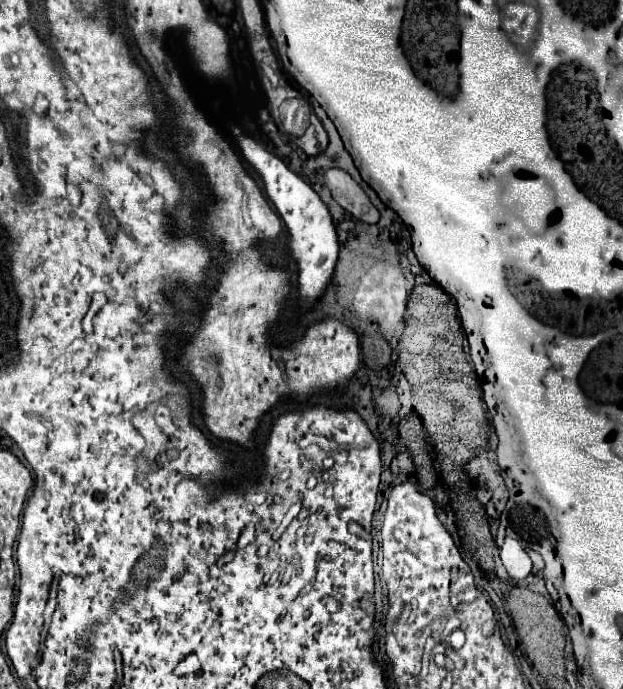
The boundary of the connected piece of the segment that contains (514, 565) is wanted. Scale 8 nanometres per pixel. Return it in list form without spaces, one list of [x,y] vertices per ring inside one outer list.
[[[505,537],[505,543],[499,547],[499,557],[501,557],[509,577],[513,577],[513,579],[525,579],[533,569],[529,555],[521,547],[521,543],[513,537]]]

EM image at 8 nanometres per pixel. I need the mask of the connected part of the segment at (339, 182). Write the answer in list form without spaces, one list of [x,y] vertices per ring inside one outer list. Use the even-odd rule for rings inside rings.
[[[327,169],[325,183],[329,185],[335,201],[349,211],[353,217],[365,221],[365,223],[377,223],[379,211],[371,203],[371,199],[365,195],[365,191],[357,185],[357,181],[345,171],[345,169]]]

